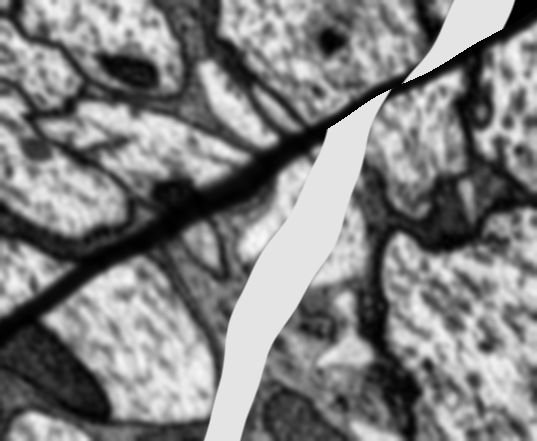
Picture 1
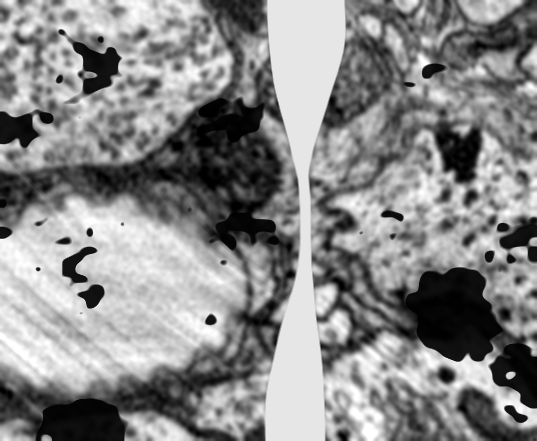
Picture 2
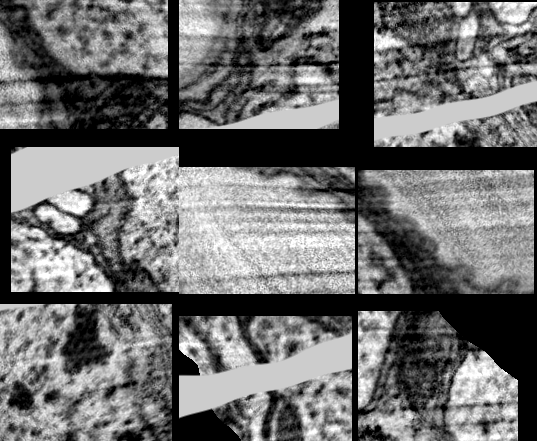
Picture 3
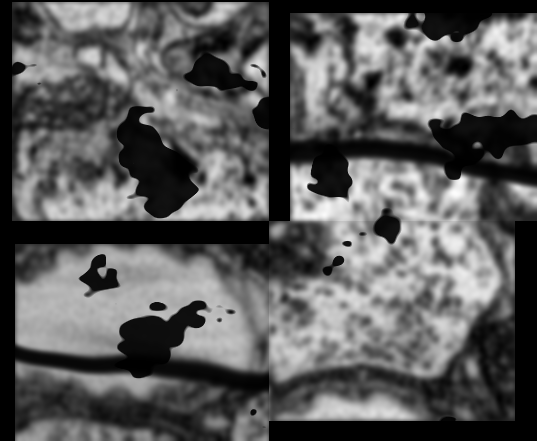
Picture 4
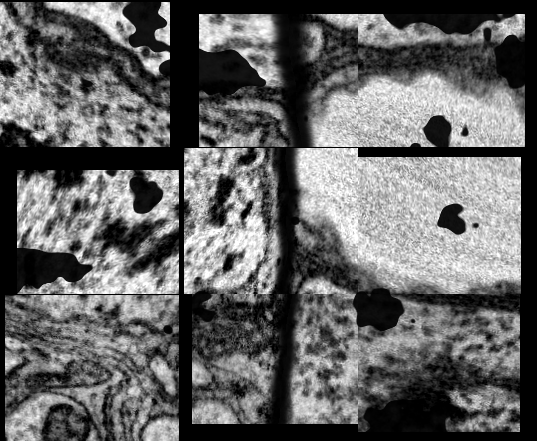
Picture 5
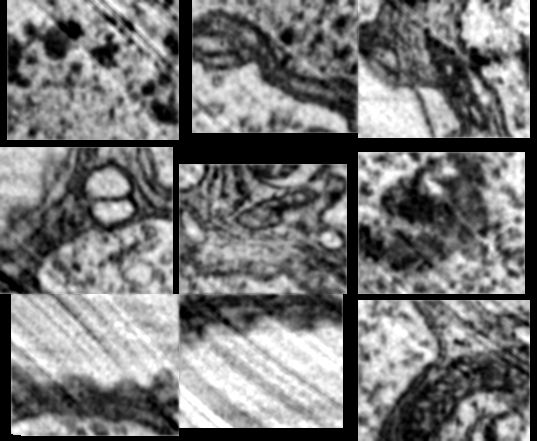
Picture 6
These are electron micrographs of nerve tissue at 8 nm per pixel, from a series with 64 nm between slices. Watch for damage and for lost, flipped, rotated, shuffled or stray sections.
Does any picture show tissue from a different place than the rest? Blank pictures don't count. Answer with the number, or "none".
1

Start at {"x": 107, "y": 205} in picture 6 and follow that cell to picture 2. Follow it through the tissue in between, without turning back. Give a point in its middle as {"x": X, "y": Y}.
{"x": 324, "y": 334}

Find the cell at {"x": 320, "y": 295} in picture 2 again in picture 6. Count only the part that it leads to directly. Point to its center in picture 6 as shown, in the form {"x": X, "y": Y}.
{"x": 113, "y": 183}

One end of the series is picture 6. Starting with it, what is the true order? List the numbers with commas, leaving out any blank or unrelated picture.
6, 5, 4, 3, 2

